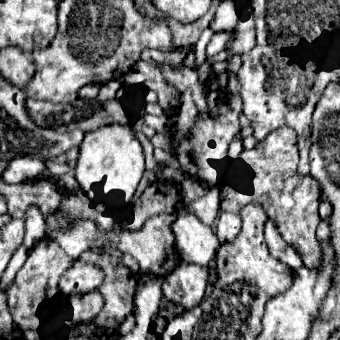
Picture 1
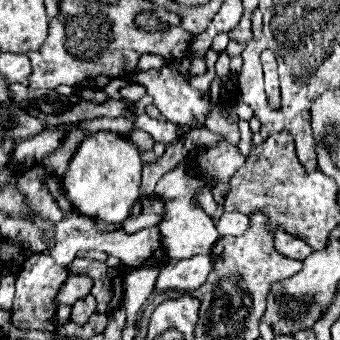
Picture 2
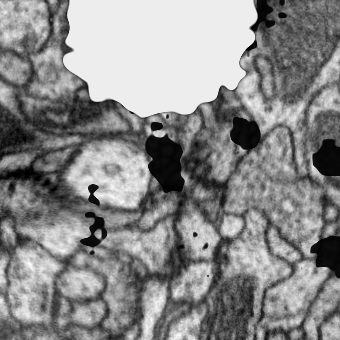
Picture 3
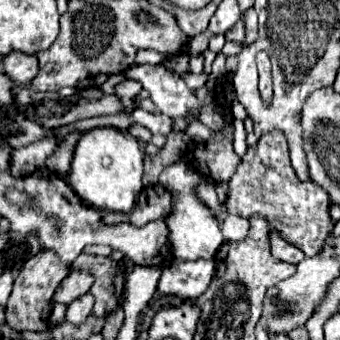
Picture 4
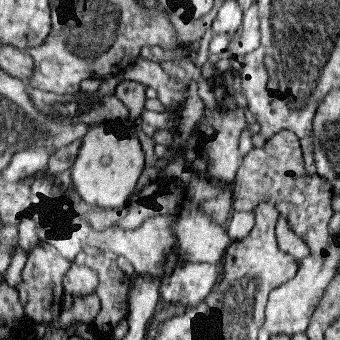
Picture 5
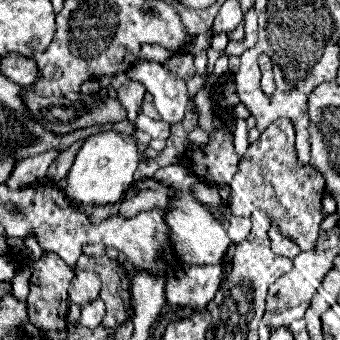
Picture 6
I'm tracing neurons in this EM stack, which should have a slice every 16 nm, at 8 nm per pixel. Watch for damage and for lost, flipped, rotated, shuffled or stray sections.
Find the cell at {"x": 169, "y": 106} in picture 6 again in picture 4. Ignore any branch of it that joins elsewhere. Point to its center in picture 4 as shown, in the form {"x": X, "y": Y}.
{"x": 174, "y": 99}

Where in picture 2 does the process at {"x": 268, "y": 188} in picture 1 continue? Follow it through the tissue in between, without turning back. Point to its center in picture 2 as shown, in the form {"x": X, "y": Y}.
{"x": 305, "y": 204}

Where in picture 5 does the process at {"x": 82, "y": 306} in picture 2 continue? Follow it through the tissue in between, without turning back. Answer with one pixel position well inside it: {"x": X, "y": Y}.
{"x": 86, "y": 309}

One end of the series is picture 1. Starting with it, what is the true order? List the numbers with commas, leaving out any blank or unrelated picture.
1, 5, 3, 6, 4, 2

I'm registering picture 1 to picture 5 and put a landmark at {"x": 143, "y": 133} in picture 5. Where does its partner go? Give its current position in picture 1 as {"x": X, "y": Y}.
{"x": 143, "y": 135}

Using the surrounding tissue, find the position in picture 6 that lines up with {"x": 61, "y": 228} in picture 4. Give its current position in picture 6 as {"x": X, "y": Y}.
{"x": 56, "y": 231}

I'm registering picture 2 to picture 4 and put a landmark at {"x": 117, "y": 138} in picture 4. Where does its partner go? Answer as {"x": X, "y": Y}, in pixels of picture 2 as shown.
{"x": 120, "y": 143}

